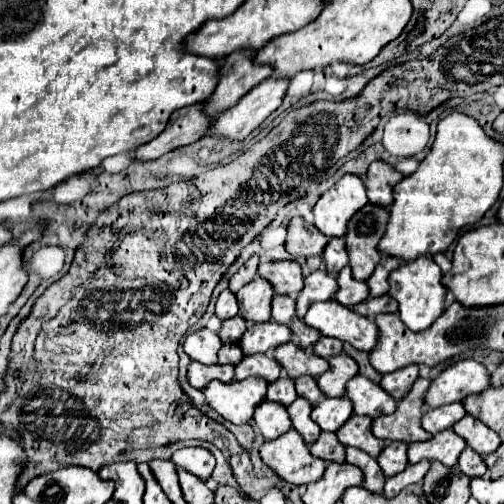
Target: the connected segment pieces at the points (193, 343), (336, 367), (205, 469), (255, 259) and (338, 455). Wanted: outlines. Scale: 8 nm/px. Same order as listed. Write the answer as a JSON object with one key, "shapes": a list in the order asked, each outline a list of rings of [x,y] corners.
{"shapes":[[[[197,330],[191,332],[183,344],[183,350],[189,354],[191,360],[203,362],[203,364],[215,364],[217,362],[217,352],[223,346],[221,338],[213,330]]],[[[341,352],[329,358],[329,370],[317,378],[317,384],[325,396],[345,396],[345,386],[357,374],[357,370],[357,362],[349,354]]],[[[189,446],[189,448],[181,448],[177,450],[171,460],[179,466],[179,468],[185,468],[187,472],[207,480],[215,468],[215,458],[213,454],[207,450],[207,448],[201,448],[201,446]]],[[[253,254],[253,256],[231,276],[229,290],[231,290],[231,292],[237,292],[241,286],[245,286],[247,282],[251,282],[251,280],[257,276],[257,266],[259,266],[259,256]]],[[[321,432],[319,440],[311,444],[311,454],[323,460],[335,460],[335,462],[345,462],[345,446],[337,440],[335,432]]]]}

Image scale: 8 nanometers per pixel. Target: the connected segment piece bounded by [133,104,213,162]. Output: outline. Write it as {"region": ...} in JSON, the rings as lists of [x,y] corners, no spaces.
{"region":[[[191,104],[191,106],[185,106],[181,110],[175,110],[171,114],[165,130],[157,138],[153,138],[151,142],[135,148],[133,158],[137,162],[155,160],[173,148],[191,144],[207,134],[211,120],[213,120],[211,116],[205,116],[201,112],[199,104]]]}

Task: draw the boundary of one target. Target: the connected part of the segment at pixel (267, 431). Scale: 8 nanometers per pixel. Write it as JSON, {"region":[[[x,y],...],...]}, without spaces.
{"region":[[[269,400],[261,402],[261,406],[257,406],[253,422],[261,430],[265,440],[273,440],[273,438],[285,434],[287,430],[291,430],[291,426],[293,426],[293,422],[289,420],[287,406],[281,406],[281,402],[269,402]]]}

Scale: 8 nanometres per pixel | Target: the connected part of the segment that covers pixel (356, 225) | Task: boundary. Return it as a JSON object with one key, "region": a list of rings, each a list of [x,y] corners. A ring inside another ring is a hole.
{"region":[[[365,204],[349,222],[345,244],[349,250],[349,264],[353,278],[367,280],[381,260],[379,242],[389,224],[389,210],[379,204]]]}

